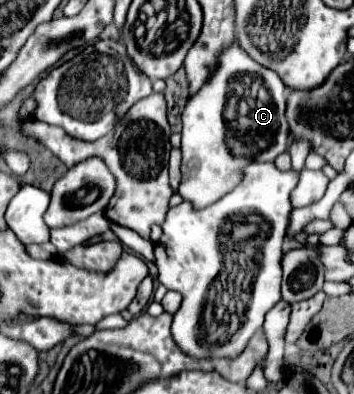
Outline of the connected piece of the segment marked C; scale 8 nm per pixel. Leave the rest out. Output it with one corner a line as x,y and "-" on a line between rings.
234,43
220,55
218,71
214,79
198,91
198,95
190,97
186,109
182,113
182,183
178,193
184,201
194,203
194,207
206,207
218,199
222,199
228,191
232,191
240,181
244,167
252,161
274,161
280,153
290,147
290,127
286,121
286,103
288,89
282,79
274,75
274,71
266,71
258,67
240,47

